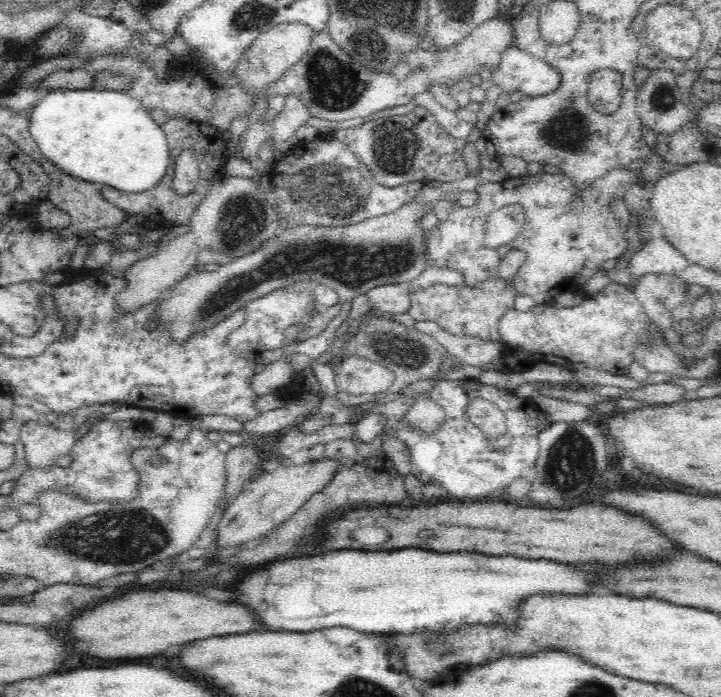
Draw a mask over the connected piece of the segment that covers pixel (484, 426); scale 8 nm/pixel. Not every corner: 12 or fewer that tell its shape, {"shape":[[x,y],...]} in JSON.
{"shape":[[475,398],[465,413],[487,438],[507,434],[505,414]]}

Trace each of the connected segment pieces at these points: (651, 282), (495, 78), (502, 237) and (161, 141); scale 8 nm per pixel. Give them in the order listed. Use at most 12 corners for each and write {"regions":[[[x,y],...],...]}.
{"regions":[[[648,273],[632,290],[662,331],[690,285],[674,275]],[[510,46],[491,72],[503,92],[552,92],[560,73]],[[520,204],[493,210],[486,219],[484,246],[512,242],[526,222]],[[49,90],[28,130],[66,174],[137,193],[170,170],[131,95]]]}

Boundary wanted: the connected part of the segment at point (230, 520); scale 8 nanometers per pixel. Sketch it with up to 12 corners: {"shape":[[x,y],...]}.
{"shape":[[326,457],[259,472],[224,508],[219,548],[263,538],[333,479]]}

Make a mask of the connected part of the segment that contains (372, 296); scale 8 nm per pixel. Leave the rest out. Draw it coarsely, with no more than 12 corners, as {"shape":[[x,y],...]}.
{"shape":[[406,284],[367,290],[371,307],[390,314],[408,312]]}

